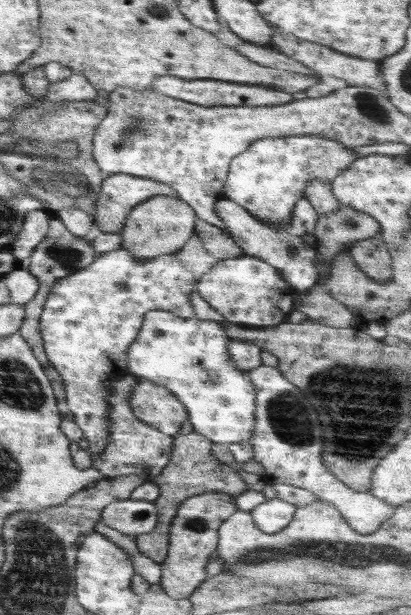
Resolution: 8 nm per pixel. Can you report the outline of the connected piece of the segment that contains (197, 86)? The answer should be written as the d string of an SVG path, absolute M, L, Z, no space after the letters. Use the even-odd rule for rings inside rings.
M157 76L149 91L167 95L167 97L175 97L187 103L193 103L203 106L273 106L285 105L293 101L293 94L287 93L285 90L273 89L265 87L265 85L251 85L249 83L233 83L233 81L221 81L213 78L197 78L197 79L183 79L183 77L173 76Z

